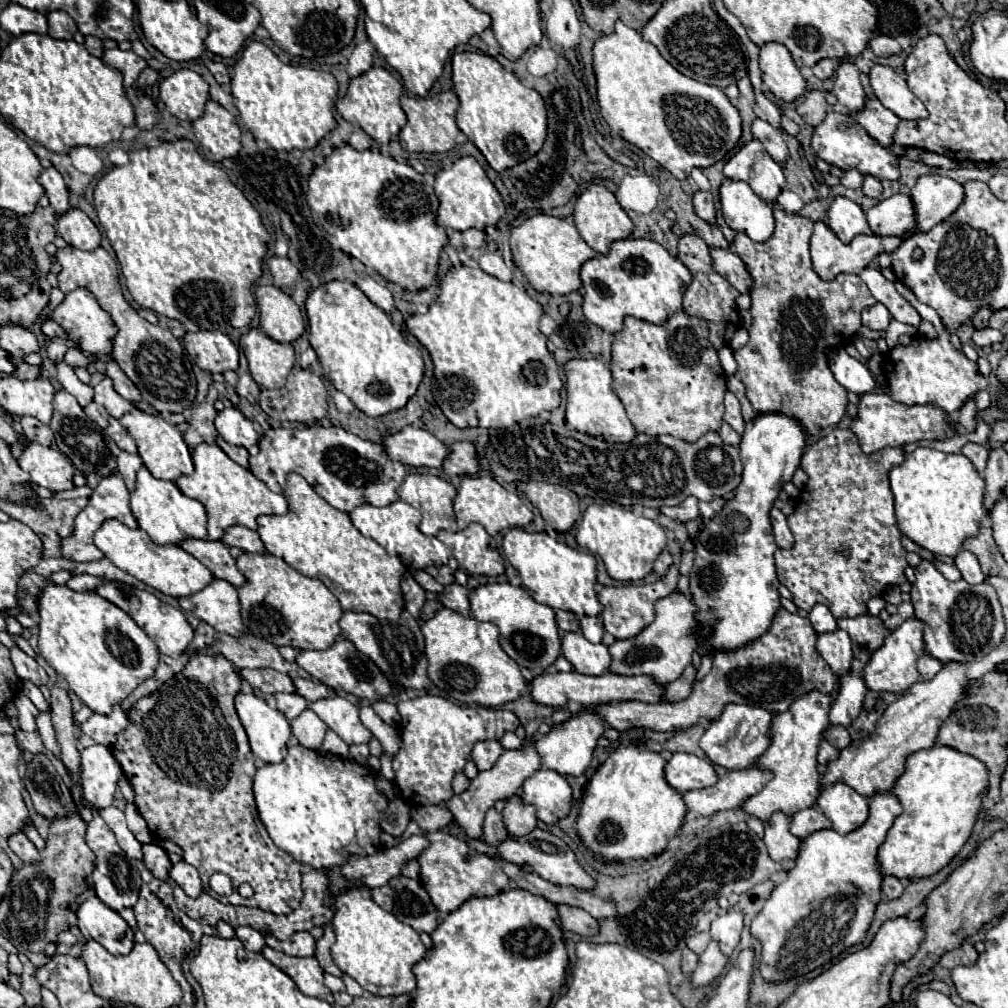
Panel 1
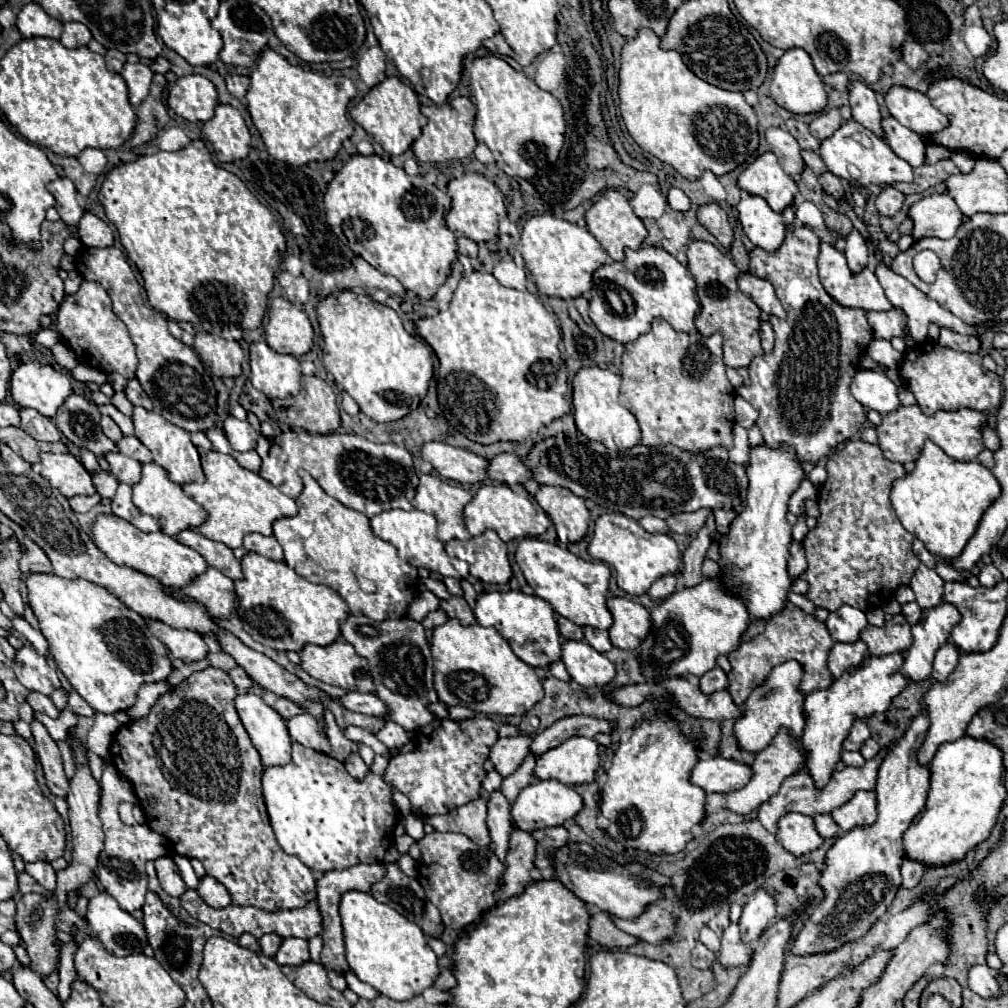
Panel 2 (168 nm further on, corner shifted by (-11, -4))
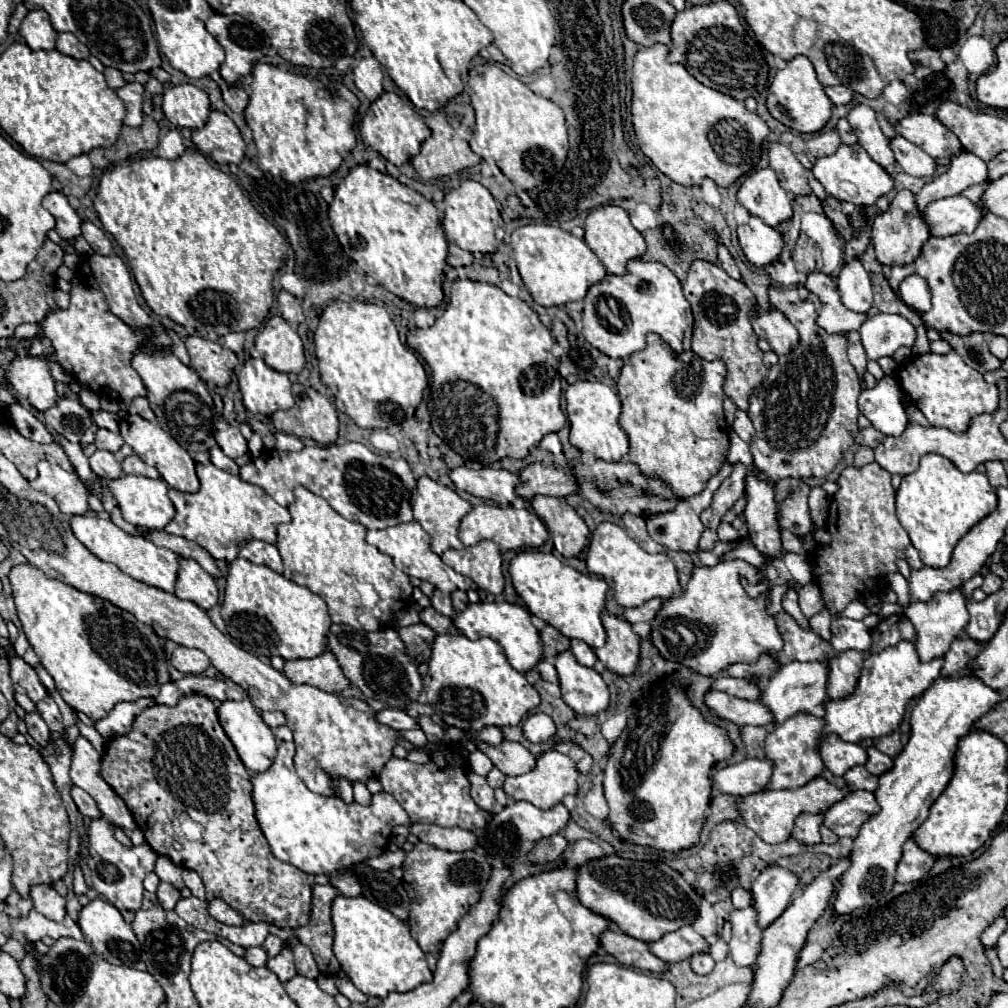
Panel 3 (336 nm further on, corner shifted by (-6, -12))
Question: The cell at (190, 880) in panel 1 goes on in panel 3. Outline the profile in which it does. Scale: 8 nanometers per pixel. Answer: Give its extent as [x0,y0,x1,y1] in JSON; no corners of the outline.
[207,898,243,926]

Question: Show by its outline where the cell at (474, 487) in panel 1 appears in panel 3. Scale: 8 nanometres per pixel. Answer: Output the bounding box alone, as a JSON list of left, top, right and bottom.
[459,504,547,552]

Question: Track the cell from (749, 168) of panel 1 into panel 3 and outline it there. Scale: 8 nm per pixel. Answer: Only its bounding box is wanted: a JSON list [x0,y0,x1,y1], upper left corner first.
[737,168,793,226]

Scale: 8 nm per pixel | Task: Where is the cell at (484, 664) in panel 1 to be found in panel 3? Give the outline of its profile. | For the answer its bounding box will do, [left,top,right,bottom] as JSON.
[423,634,539,728]

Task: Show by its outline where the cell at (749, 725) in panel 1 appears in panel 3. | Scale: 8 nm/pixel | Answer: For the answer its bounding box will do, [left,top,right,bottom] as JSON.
[759,662,827,726]

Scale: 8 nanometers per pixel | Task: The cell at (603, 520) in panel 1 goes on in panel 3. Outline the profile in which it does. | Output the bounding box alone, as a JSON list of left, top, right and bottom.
[587,522,681,608]

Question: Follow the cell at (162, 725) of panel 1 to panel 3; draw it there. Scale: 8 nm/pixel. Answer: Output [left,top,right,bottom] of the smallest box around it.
[101,692,311,930]

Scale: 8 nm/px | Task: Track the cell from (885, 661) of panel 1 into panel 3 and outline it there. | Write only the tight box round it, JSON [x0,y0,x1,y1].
[879,588,969,662]

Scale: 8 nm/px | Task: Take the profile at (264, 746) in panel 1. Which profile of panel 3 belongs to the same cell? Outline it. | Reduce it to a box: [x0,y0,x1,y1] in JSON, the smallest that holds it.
[217,698,277,772]

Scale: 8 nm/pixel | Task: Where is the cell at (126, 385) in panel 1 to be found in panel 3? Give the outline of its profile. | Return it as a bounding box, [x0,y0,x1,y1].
[129,396,155,422]

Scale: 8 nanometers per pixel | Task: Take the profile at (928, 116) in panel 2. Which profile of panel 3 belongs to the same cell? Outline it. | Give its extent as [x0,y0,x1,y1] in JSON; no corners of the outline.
[893,114,963,158]

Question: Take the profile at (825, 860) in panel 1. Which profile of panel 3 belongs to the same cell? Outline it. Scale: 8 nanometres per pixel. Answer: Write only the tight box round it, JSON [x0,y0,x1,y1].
[833,676,1003,916]

